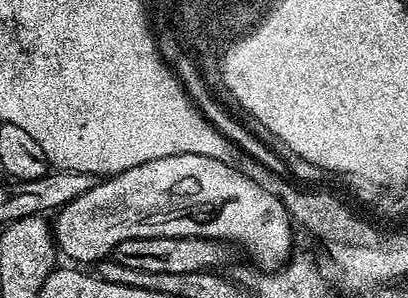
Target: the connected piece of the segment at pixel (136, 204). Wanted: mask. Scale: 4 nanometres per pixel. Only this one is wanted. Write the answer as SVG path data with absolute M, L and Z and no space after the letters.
M200 154L156 158L152 162L132 166L115 176L103 179L94 189L57 209L52 220L54 243L59 253L70 259L67 261L90 266L107 259L114 248L120 246L120 242L128 242L130 238L199 236L205 240L229 242L234 246L246 244L247 252L259 264L259 269L277 270L292 256L292 221L282 201L259 181L258 184L249 180L238 166L225 164L216 158L204 158Z

